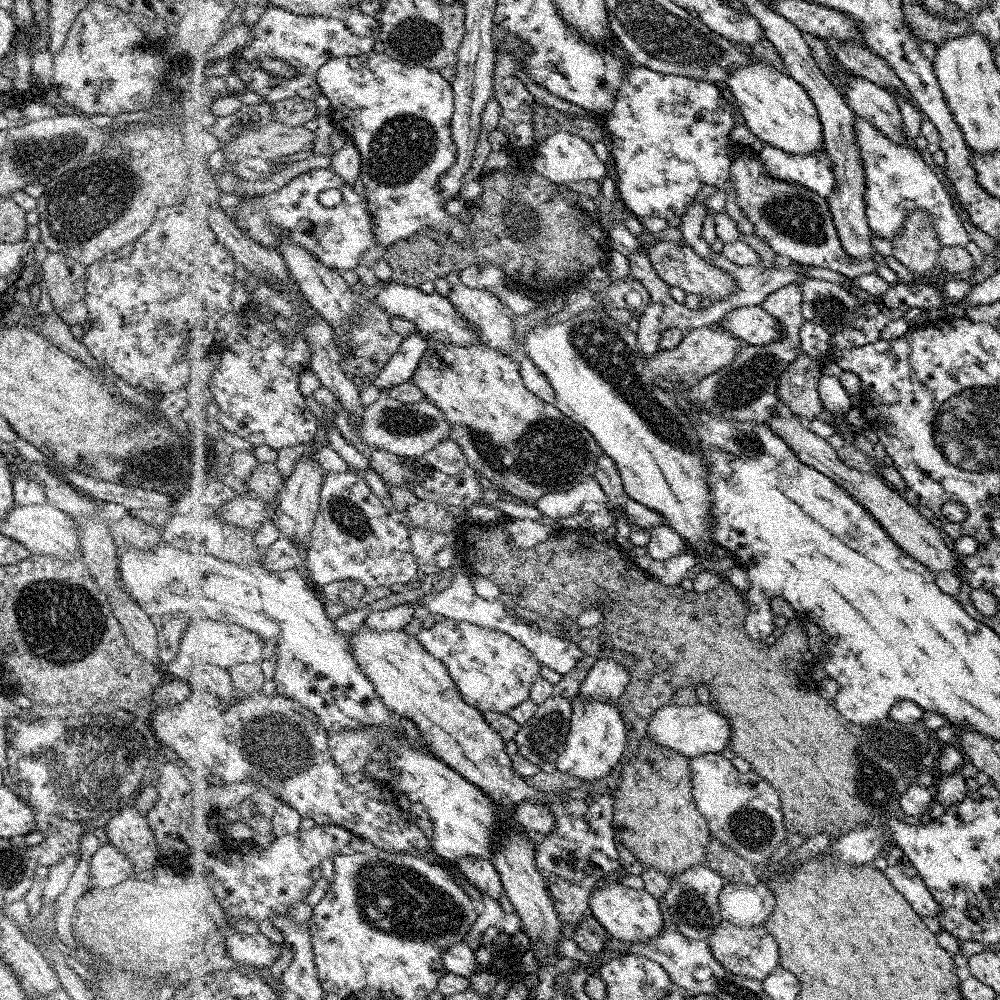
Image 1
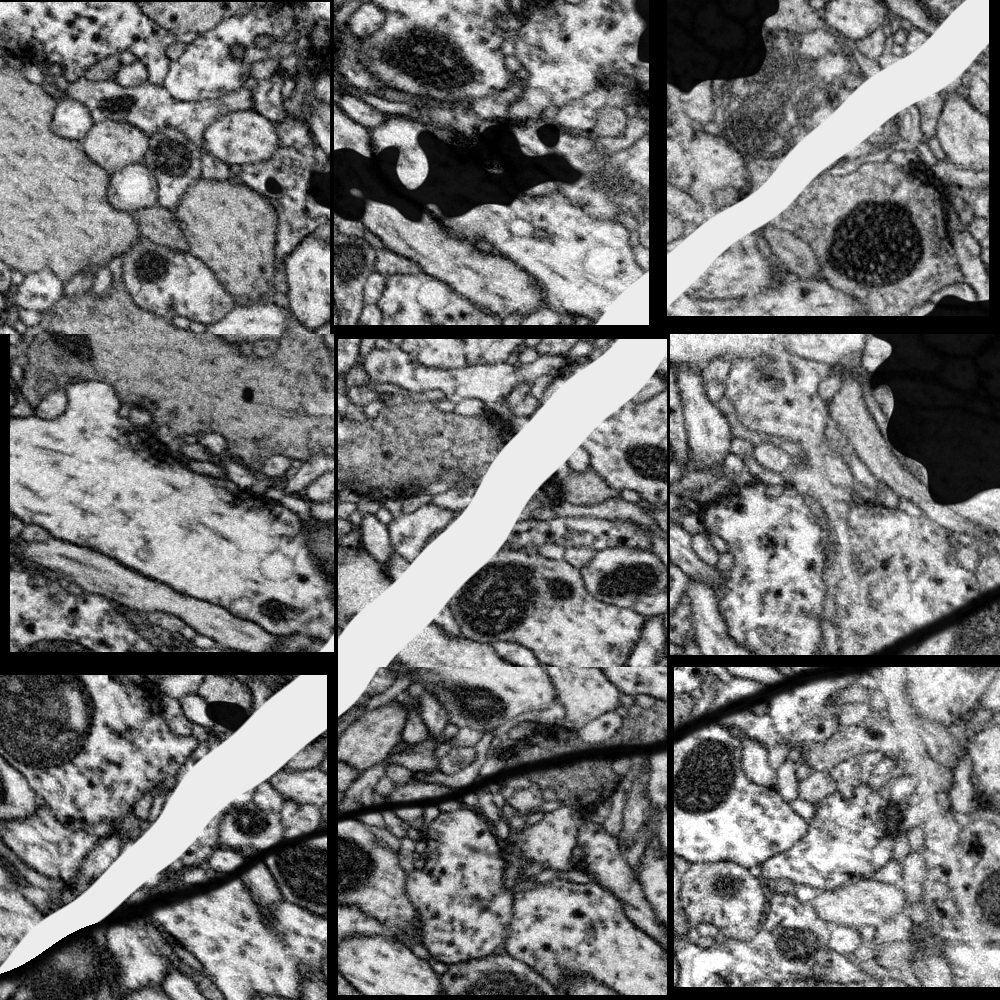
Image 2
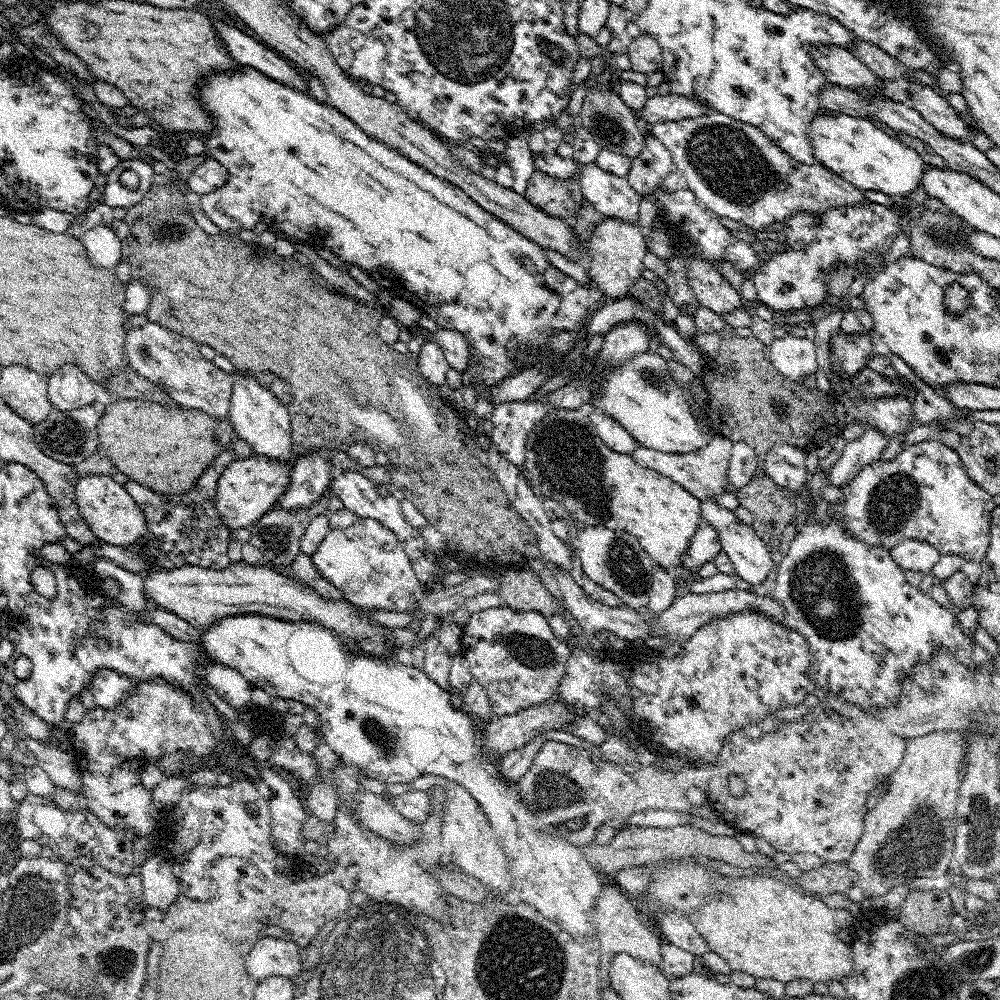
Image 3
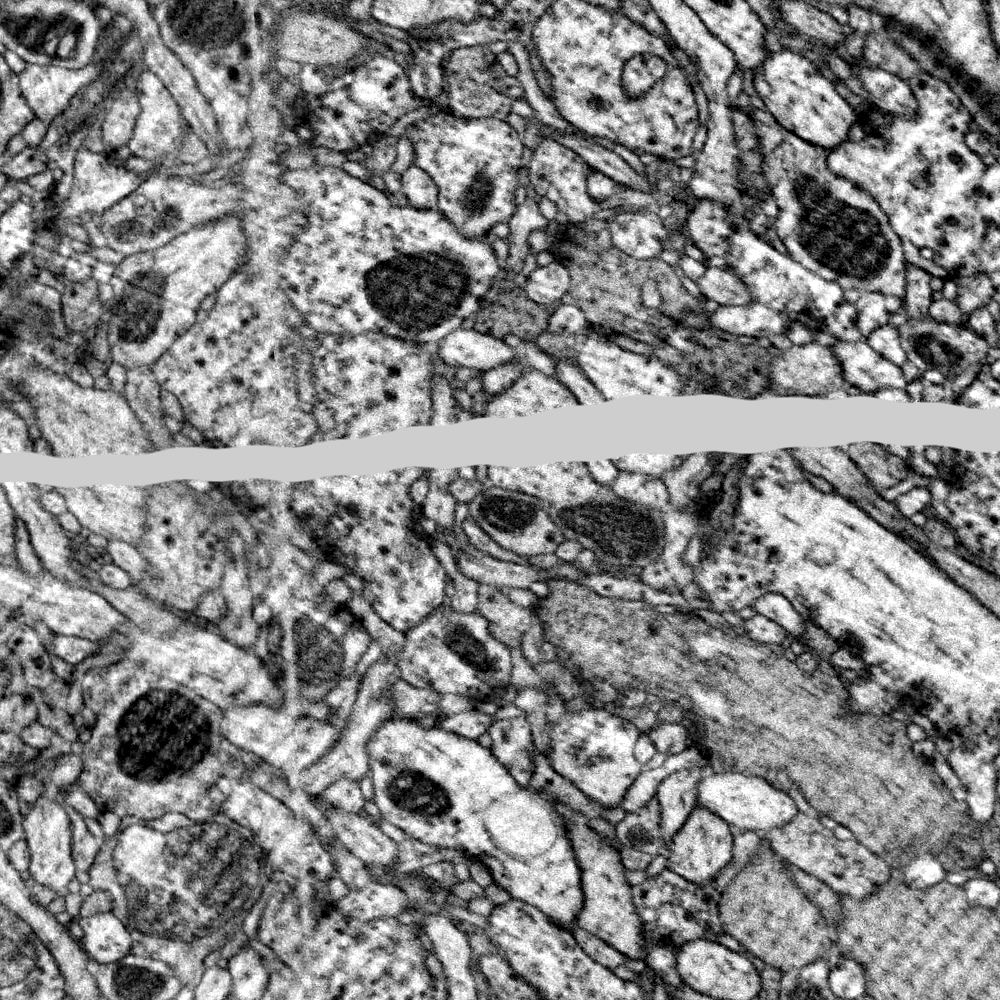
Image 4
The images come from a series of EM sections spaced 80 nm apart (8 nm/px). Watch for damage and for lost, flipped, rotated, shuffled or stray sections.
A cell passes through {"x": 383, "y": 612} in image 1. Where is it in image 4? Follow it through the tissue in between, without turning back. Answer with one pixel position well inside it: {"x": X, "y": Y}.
{"x": 470, "y": 724}

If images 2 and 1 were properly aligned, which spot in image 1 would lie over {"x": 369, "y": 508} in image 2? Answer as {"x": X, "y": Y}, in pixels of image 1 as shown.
{"x": 618, "y": 530}

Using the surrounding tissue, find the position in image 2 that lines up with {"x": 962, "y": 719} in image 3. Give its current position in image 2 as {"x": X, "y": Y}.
{"x": 923, "y": 724}

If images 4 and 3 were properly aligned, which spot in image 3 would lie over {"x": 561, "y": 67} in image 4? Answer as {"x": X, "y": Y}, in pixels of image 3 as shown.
{"x": 988, "y": 380}

